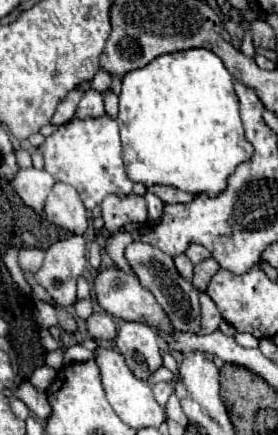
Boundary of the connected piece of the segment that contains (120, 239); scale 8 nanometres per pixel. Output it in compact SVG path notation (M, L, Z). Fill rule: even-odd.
M118 233L106 239L106 251L116 261L120 269L130 269L128 261L124 261L124 249L128 243L132 243L138 237L138 233Z

